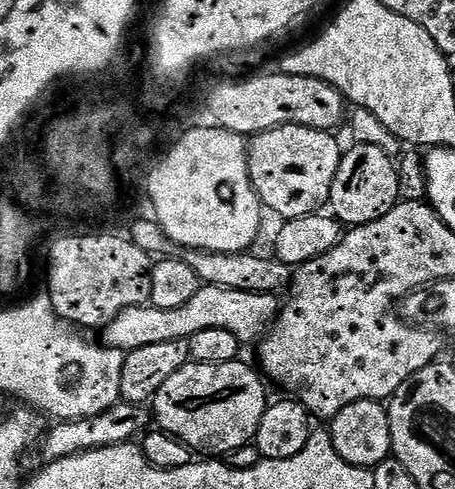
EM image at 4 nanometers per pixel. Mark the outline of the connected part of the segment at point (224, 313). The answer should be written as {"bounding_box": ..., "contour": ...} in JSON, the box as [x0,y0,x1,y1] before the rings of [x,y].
{"bounding_box":[102,285,281,351],"contour":[[[200,285],[197,296],[193,300],[181,304],[181,308],[162,310],[153,305],[134,306],[121,316],[117,316],[110,324],[102,327],[102,341],[107,346],[121,351],[145,348],[145,344],[165,344],[166,342],[186,342],[188,338],[197,336],[197,332],[205,332],[205,328],[225,328],[237,336],[241,344],[258,343],[275,325],[279,317],[281,302],[275,294],[254,294],[253,292],[237,292],[233,288],[217,288]]]}

